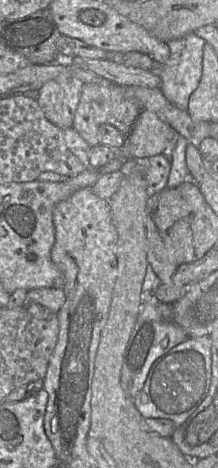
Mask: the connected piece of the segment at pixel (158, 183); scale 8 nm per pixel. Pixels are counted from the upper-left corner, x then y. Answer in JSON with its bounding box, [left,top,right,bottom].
[119,149,171,197]

